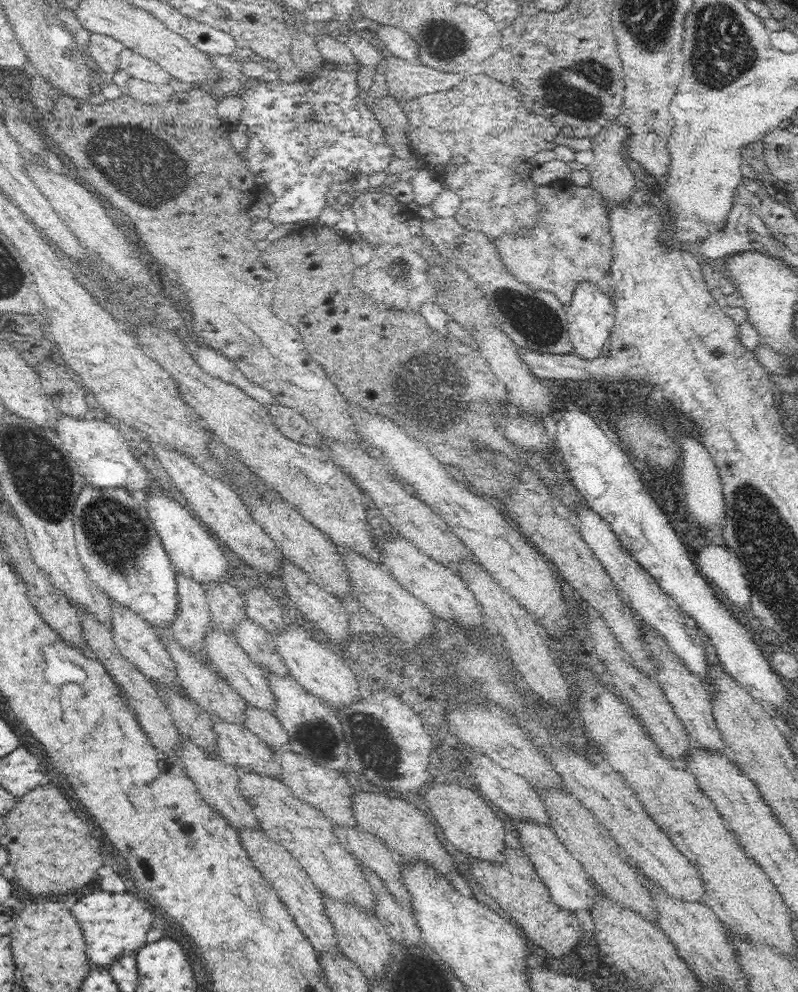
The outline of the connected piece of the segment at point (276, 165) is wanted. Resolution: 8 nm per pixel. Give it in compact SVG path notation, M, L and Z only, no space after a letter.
M326 63L321 72L312 79L298 83L288 83L280 78L274 82L258 80L253 88L248 88L241 101L244 110L238 122L247 126L250 138L246 149L246 160L254 174L260 174L272 196L274 208L269 209L266 217L277 225L298 223L318 219L329 199L329 187L334 182L355 178L358 173L381 174L394 159L392 147L384 138L384 130L373 115L374 102L368 99L368 93L359 90L356 84L358 67L336 67Z

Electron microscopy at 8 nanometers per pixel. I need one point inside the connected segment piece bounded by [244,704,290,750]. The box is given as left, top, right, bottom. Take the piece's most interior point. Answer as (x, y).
(265, 725)

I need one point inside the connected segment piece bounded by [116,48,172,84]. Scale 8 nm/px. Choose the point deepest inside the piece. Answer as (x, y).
(137, 66)

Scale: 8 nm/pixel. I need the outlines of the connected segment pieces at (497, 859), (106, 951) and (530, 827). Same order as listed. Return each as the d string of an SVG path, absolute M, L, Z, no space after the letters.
M442 780L432 782L423 792L423 800L428 805L428 811L439 829L446 844L453 844L458 849L468 853L470 860L486 860L496 864L504 864L507 844L504 844L506 826L504 820L490 809L486 799L470 790L456 784L440 784Z
M92 892L76 902L72 914L82 926L84 940L86 940L86 954L94 964L106 966L120 960L126 954L136 952L140 946L146 944L146 932L150 930L150 910L142 906L136 896L130 894L112 894L112 892Z
M531 820L520 823L519 846L522 846L528 858L534 863L538 876L542 877L542 881L548 887L554 904L557 904L560 910L568 910L568 912L576 912L576 910L591 912L598 900L598 891L596 891L598 885L590 879L590 875L580 861L560 842L550 825L542 826Z

